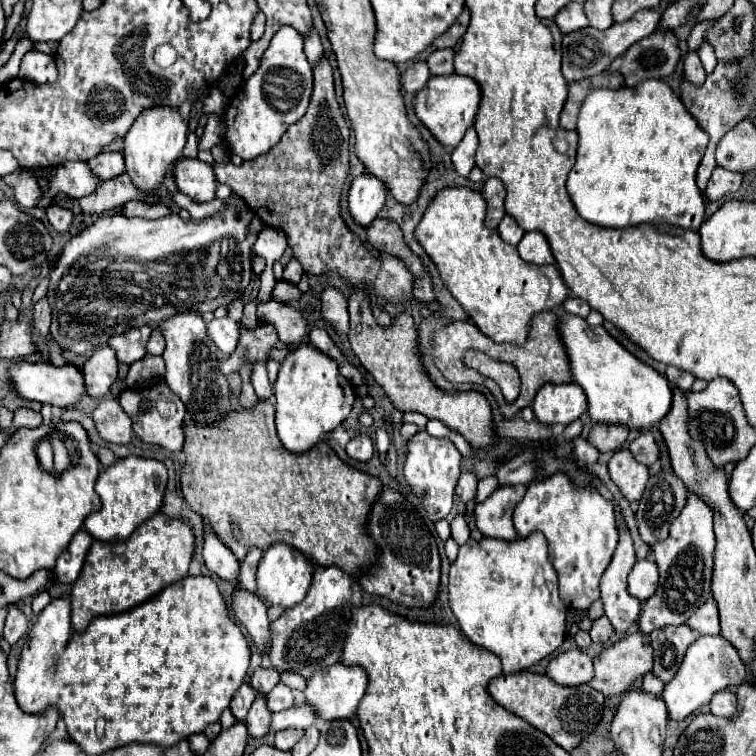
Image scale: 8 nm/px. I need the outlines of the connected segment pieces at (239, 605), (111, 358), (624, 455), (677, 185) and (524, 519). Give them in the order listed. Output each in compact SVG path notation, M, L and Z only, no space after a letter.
M239 588L231 590L231 610L235 618L247 628L251 638L261 646L261 650L267 650L267 606L251 592Z
M111 346L99 348L93 356L87 358L83 364L85 388L91 398L103 398L109 394L111 384L117 380L119 374L119 360Z
M617 450L611 456L607 468L611 480L619 486L619 490L629 502L639 500L643 496L649 480L649 470L645 464L637 462L629 450Z
M645 80L635 88L591 92L579 112L577 134L577 162L569 172L567 190L585 220L603 228L671 224L685 230L697 230L705 222L707 200L695 184L695 174L709 134L663 80Z
M555 474L529 484L525 498L513 512L513 522L519 536L529 536L535 530L545 534L549 558L559 576L561 600L569 608L589 610L589 606L599 600L601 576L611 564L619 542L611 502L607 502L599 490L575 488L567 476Z

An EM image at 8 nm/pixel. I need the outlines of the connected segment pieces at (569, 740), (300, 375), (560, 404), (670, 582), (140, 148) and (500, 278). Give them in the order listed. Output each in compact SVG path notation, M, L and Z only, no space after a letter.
M521 672L521 674L501 674L489 684L491 696L511 714L521 716L525 722L545 732L565 750L575 750L587 736L591 736L603 716L605 696L593 690L589 684L581 686L559 686L545 674Z
M301 344L287 354L279 368L275 392L275 424L281 444L293 452L303 454L333 432L351 412L355 390L349 380L343 380L337 364L311 344Z
M547 382L539 388L533 404L531 404L535 418L543 424L571 424L573 420L581 418L587 410L585 392L579 384L553 384Z
M689 492L685 508L671 524L669 538L651 548L661 578L657 592L643 604L641 616L637 620L643 634L649 634L669 624L683 624L711 596L715 542L717 540L713 532L713 510L707 504L703 504L697 492Z
M149 108L139 116L139 120L135 120L131 130L123 138L125 144L123 152L125 152L127 174L143 196L159 194L167 170L175 166L175 162L181 158L187 132L189 132L187 122L181 118L179 110L175 108Z
M445 188L429 204L417 226L417 240L437 264L441 278L469 318L495 342L525 344L531 320L539 312L559 310L569 288L557 266L537 266L521 260L515 246L503 244L495 230L485 226L485 200L469 188Z

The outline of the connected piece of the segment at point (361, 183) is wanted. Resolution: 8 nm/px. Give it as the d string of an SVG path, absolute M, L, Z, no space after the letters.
M359 174L349 190L349 210L361 226L369 226L387 202L387 188L373 174Z

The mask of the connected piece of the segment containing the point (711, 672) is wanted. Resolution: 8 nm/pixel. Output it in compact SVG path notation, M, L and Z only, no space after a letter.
M723 636L697 638L691 644L691 648L687 650L685 660L683 660L675 680L671 684L667 684L663 690L663 700L667 704L669 718L673 718L673 720L687 718L691 712L709 704L713 694L727 690L731 686L739 686L739 684L743 684L743 680L747 680L747 668L731 642L727 642Z

